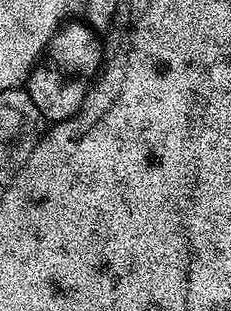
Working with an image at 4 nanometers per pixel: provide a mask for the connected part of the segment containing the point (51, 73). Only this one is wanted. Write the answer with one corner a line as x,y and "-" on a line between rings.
74,19
57,28
52,42
27,79
26,88
45,122
69,121
82,107
102,69
102,41
87,23

